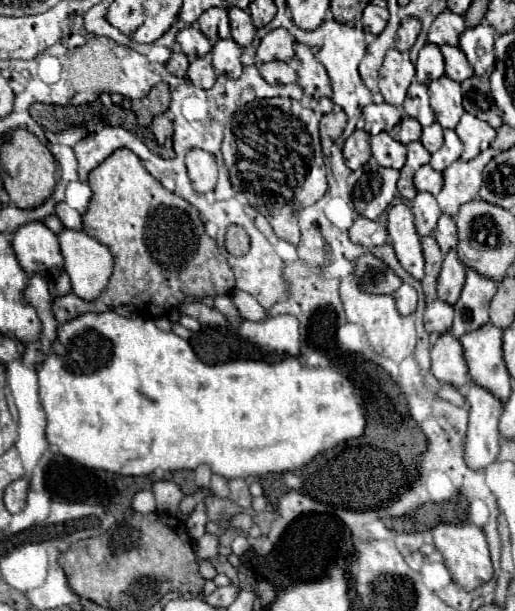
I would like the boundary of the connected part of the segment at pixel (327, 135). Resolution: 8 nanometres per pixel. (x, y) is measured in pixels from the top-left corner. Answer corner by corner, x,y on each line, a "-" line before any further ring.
343,110
339,112
331,112
331,114
325,114
321,118
321,124
319,124
319,132
321,132
321,138
323,140
337,140
341,134
343,134
343,128
347,126
347,114

